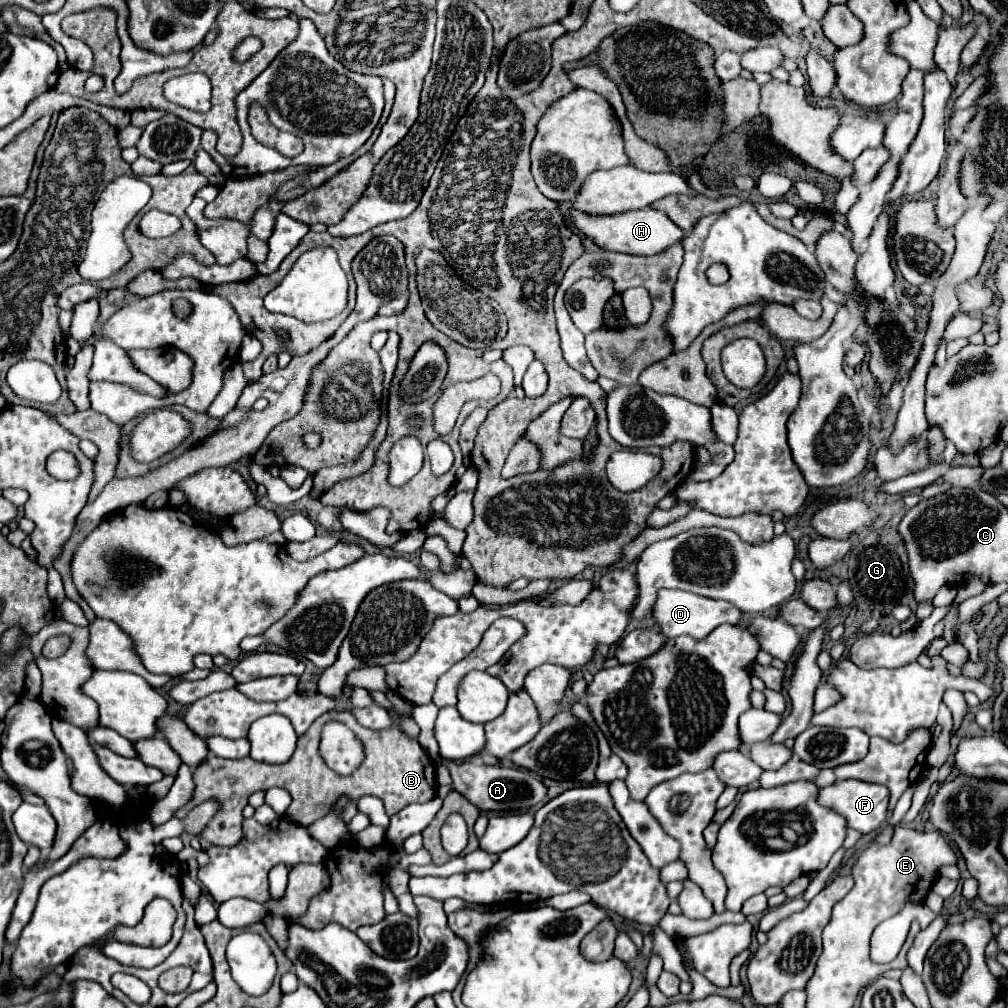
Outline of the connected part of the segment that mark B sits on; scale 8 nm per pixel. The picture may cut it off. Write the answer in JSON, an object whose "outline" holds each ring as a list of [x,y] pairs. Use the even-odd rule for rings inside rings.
{"outline":[[[352,711],[338,713],[338,721],[348,725],[354,731],[354,735],[364,743],[364,747],[366,747],[364,761],[350,775],[338,775],[336,771],[332,771],[320,755],[320,735],[322,735],[322,727],[330,721],[328,717],[330,717],[328,713],[320,715],[310,725],[310,729],[298,737],[298,747],[296,747],[294,755],[290,757],[290,761],[286,761],[282,765],[258,763],[252,757],[228,761],[228,759],[220,759],[216,755],[208,755],[200,765],[196,765],[192,769],[194,795],[184,807],[180,807],[174,813],[174,817],[184,817],[192,807],[202,803],[204,799],[220,799],[222,811],[216,815],[214,821],[210,821],[210,827],[206,827],[202,837],[206,841],[210,841],[212,845],[234,847],[242,839],[242,809],[246,807],[248,797],[256,791],[266,791],[270,787],[282,787],[292,795],[292,804],[285,816],[294,823],[302,823],[302,825],[310,825],[316,819],[324,817],[330,811],[330,805],[340,795],[352,797],[352,803],[348,805],[348,809],[342,815],[342,819],[346,819],[346,821],[350,821],[356,815],[356,801],[362,795],[380,797],[384,801],[388,815],[398,813],[402,807],[406,807],[410,803],[426,803],[436,795],[436,791],[434,791],[436,767],[432,765],[432,761],[420,747],[420,743],[410,739],[395,722],[385,730],[366,729],[360,723],[356,723],[356,717],[352,715]],[[318,807],[322,807],[322,811],[318,811]]]}

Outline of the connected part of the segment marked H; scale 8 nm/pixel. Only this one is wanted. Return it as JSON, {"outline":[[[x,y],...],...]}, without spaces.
{"outline":[[[652,207],[616,213],[616,215],[590,215],[590,213],[582,213],[578,209],[570,209],[570,219],[576,225],[576,229],[580,229],[582,235],[590,237],[600,249],[630,253],[630,255],[654,255],[654,253],[664,251],[666,247],[678,243],[684,237],[684,231],[678,229],[668,219],[666,213],[656,211]]]}

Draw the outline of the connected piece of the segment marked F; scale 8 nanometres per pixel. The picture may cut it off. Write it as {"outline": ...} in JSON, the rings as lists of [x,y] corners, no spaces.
{"outline":[[[846,779],[846,781],[834,781],[832,785],[818,789],[818,803],[822,807],[834,809],[836,813],[840,813],[846,821],[850,829],[856,829],[860,833],[870,833],[874,829],[878,829],[886,817],[886,807],[888,807],[888,789],[874,785],[874,783],[864,783],[864,781],[856,781],[856,779]]]}

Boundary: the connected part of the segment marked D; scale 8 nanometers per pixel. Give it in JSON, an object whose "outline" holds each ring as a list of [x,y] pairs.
{"outline":[[[660,589],[656,603],[652,605],[652,619],[654,623],[662,629],[666,637],[680,637],[680,635],[690,635],[694,639],[704,639],[714,627],[722,623],[740,623],[740,611],[734,609],[734,605],[726,601],[714,601],[706,599],[688,591],[678,591],[678,589]]]}

